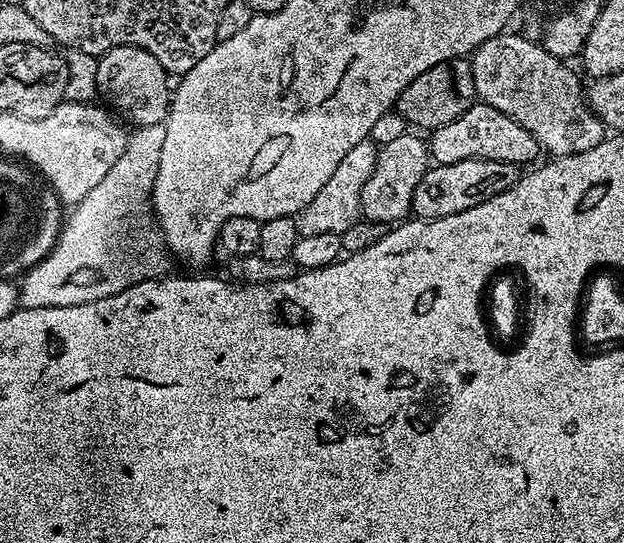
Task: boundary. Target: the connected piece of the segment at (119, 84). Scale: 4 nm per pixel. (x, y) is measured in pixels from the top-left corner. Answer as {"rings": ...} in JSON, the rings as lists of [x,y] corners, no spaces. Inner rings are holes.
{"rings":[[[114,47],[96,61],[97,78],[95,88],[98,97],[126,123],[134,127],[157,125],[166,121],[170,108],[171,86],[169,74],[156,56],[139,47]]]}

